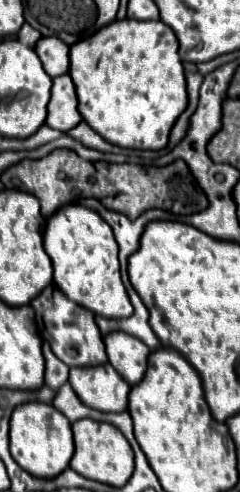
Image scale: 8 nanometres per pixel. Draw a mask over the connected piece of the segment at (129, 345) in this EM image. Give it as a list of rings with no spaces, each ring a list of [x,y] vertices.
[[[110,333],[110,337],[104,337],[104,343],[108,361],[120,373],[120,377],[130,385],[142,381],[148,367],[150,349],[136,337],[126,337],[126,333]]]

